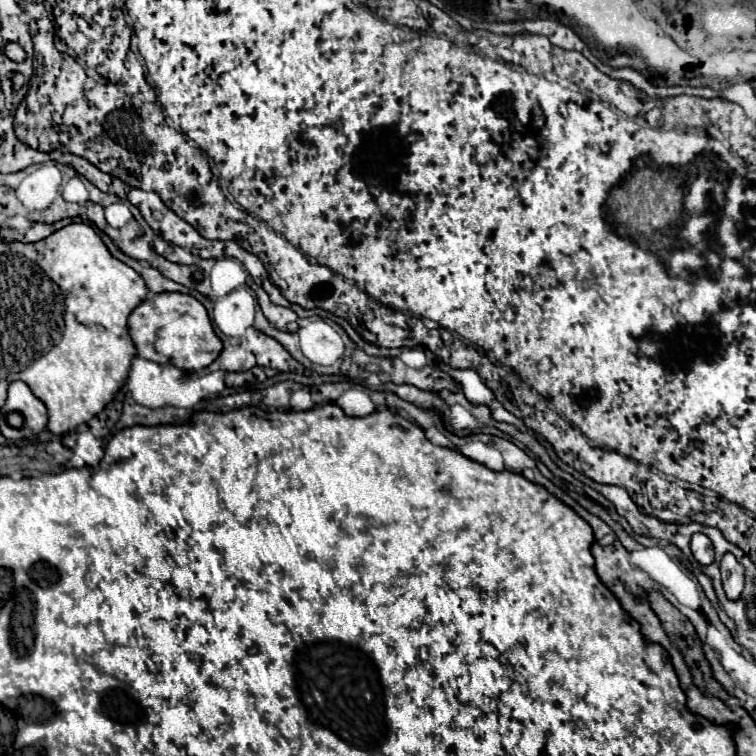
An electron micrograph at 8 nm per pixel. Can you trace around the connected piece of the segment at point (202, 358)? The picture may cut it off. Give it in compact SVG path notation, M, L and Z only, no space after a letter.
M159 293L141 301L127 319L137 355L155 363L169 363L183 371L199 371L219 355L221 341L213 331L205 307L191 295Z

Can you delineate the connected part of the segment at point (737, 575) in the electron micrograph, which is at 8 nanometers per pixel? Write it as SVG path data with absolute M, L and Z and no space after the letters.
M725 553L721 559L721 577L723 577L723 587L729 599L739 599L743 585L745 585L745 569L743 565L735 559L733 553Z

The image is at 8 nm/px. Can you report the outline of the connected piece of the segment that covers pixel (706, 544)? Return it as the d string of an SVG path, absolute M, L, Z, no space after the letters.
M695 533L691 537L691 553L701 565L711 565L713 563L713 545L711 539L703 533Z

